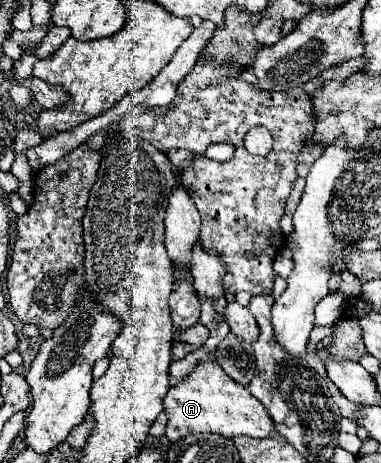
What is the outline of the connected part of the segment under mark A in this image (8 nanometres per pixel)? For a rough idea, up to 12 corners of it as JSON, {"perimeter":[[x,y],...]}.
{"perimeter":[[216,361],[164,397],[166,437],[266,439],[262,403]]}

